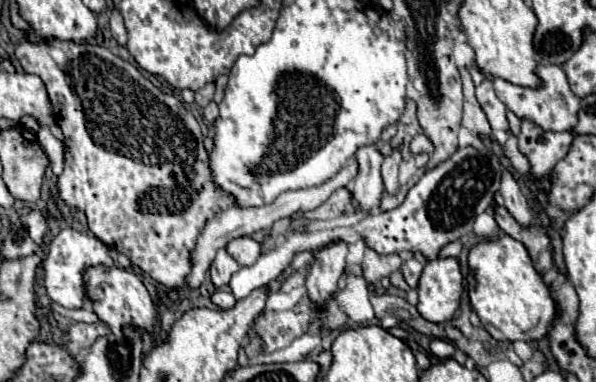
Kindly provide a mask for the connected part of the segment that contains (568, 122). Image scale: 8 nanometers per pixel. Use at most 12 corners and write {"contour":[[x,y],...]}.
{"contour":[[538,64],[540,86],[492,78],[520,120],[548,132],[572,130],[580,98],[562,66]]}

